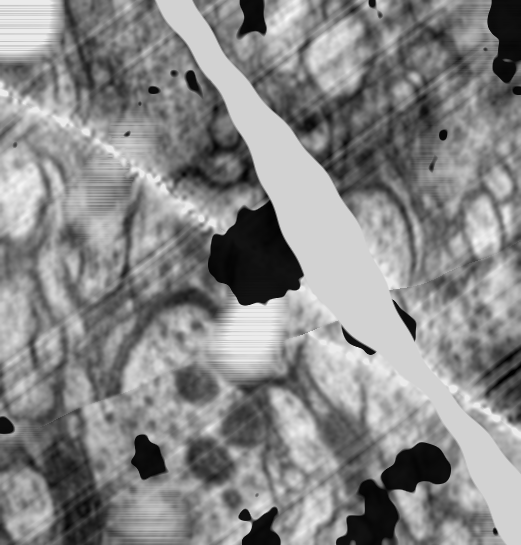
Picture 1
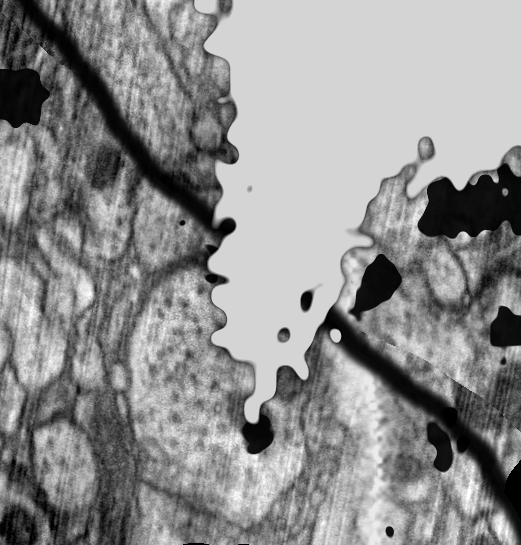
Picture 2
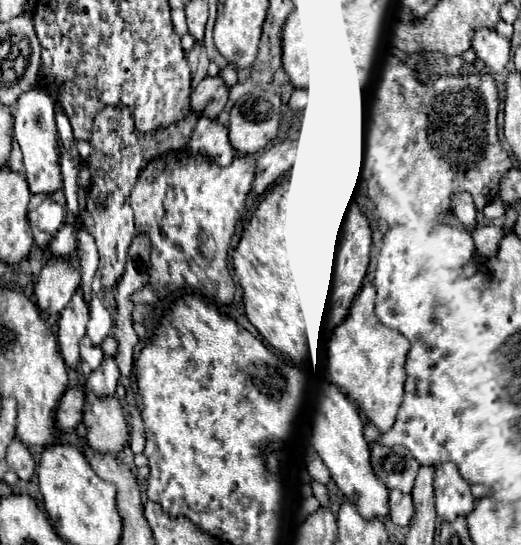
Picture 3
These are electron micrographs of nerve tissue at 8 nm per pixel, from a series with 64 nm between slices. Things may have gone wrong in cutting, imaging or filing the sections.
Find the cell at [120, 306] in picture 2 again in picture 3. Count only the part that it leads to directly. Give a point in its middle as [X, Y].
[103, 382]

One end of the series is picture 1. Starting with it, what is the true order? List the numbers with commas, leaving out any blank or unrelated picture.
1, 2, 3

